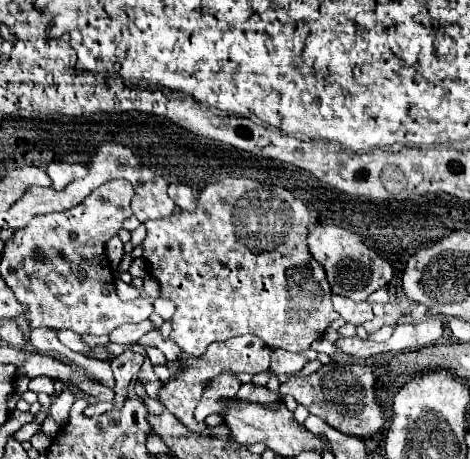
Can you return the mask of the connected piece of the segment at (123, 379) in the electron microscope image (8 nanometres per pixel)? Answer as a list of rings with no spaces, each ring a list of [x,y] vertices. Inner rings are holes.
[[[125,350],[121,356],[117,356],[111,362],[111,370],[115,376],[115,400],[113,400],[113,410],[121,410],[125,400],[127,400],[127,386],[131,382],[131,378],[137,376],[141,364],[145,360],[145,354],[133,352],[133,350]]]

